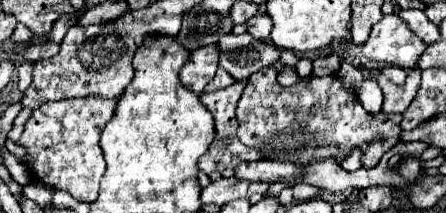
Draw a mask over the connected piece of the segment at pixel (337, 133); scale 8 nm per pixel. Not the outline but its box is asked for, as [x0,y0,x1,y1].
[237,67,401,167]

